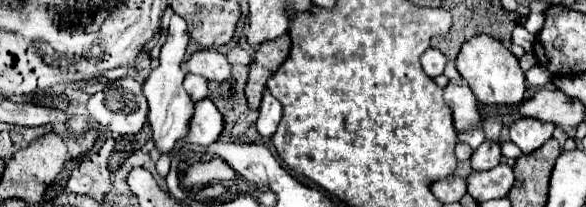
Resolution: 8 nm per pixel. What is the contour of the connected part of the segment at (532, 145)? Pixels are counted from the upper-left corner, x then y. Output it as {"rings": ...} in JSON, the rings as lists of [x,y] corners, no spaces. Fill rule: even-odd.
{"rings":[[[519,117],[509,127],[509,133],[511,133],[511,141],[523,153],[531,153],[539,149],[553,135],[553,129],[555,129],[553,123],[543,123],[533,117]]]}

